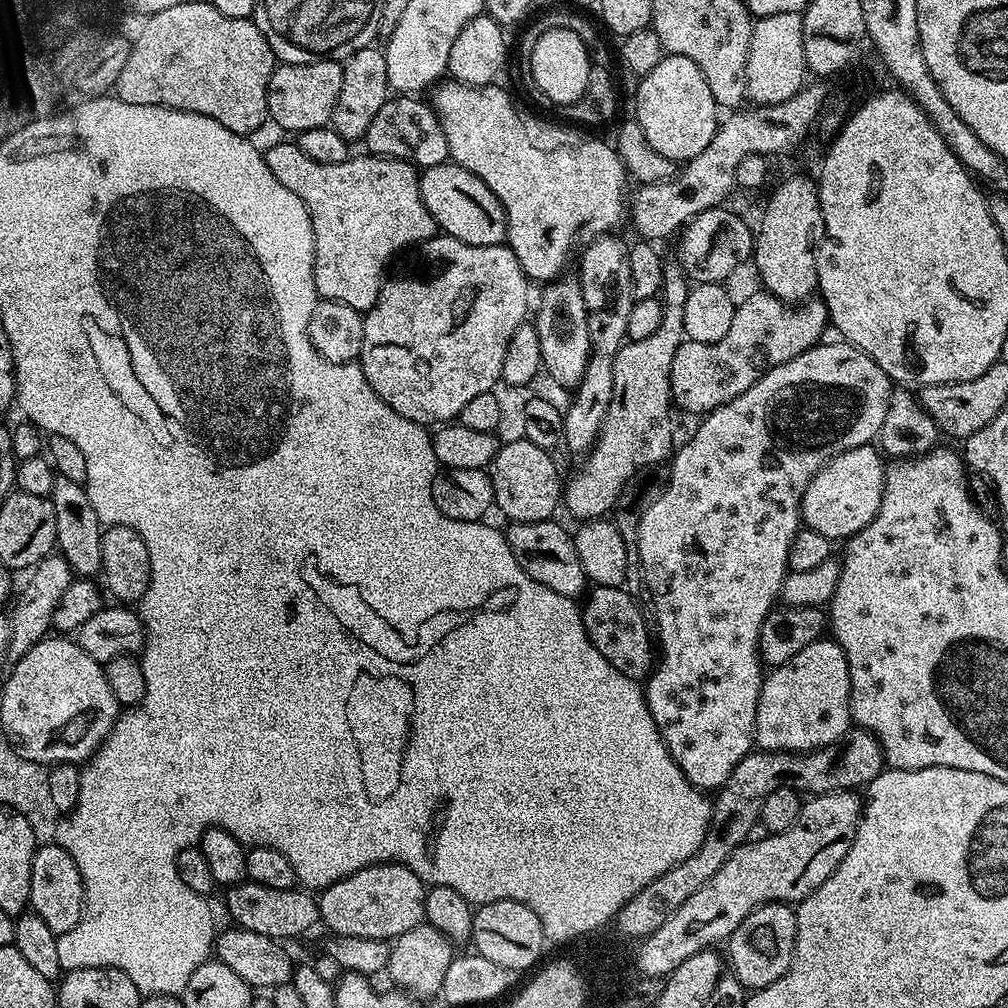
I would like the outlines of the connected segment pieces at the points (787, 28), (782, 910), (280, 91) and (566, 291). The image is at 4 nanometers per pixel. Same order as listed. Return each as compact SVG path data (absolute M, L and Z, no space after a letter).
M801 13L759 17L752 26L752 41L746 66L747 99L752 100L751 103L756 106L786 102L791 96L795 96L805 83Z
M788 902L762 904L741 922L738 926L738 930L734 930L734 934L729 936L726 941L726 947L728 947L728 956L726 952L726 960L730 965L731 975L735 976L736 979L744 985L745 989L748 990L755 990L757 988L770 986L770 982L774 982L778 978L782 978L782 974L786 974L786 970L794 958L795 945L796 913L793 905Z
M315 60L309 64L285 64L281 63L272 72L270 86L268 87L268 115L271 123L285 128L292 134L327 125L334 114L334 106L338 102L338 90L342 90L342 74L344 65L338 60Z
M557 278L543 285L544 293L540 296L540 309L536 312L534 323L538 330L538 342L542 342L542 362L543 371L548 372L548 376L556 384L569 384L575 386L580 383L586 366L588 365L588 356L592 352L592 343L590 342L590 330L588 329L588 311L586 302L582 298L579 279L564 280Z

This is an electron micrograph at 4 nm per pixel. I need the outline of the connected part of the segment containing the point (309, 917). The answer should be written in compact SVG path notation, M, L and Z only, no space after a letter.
M245 882L231 885L227 892L228 912L233 920L231 923L254 934L266 934L266 938L277 942L289 942L321 923L317 897L311 891L299 887L274 890L270 886Z

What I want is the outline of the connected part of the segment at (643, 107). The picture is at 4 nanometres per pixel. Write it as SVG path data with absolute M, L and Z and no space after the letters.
M665 54L650 74L639 77L637 84L640 85L636 88L634 119L642 126L646 142L650 142L658 154L687 162L710 146L710 138L714 138L718 127L718 105L702 70L698 70L690 58Z

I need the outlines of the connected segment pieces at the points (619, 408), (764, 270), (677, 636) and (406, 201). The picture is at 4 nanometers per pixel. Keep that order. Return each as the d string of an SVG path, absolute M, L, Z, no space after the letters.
M668 266L664 270L664 284L661 286L658 296L662 301L662 322L660 323L660 328L654 330L654 334L650 334L646 338L641 340L628 340L624 345L618 350L618 354L614 358L614 390L612 391L612 401L606 412L606 418L602 422L600 427L600 432L596 436L596 440L592 443L592 447L588 449L586 455L583 457L584 465L573 474L572 477L567 477L566 483L562 488L562 504L566 509L568 507L568 512L572 516L577 516L577 521L583 522L585 520L598 520L607 517L609 513L615 509L616 500L620 497L620 492L628 485L629 480L633 476L651 469L652 464L660 464L669 459L674 452L674 443L672 444L672 412L674 413L674 405L672 402L672 387L670 386L670 366L674 362L674 354L678 350L680 341L682 339L682 333L684 330L684 307L686 306L686 298L688 297L688 289L690 287L690 281L684 274L684 269L679 266Z
M788 176L768 196L760 232L754 236L754 264L763 291L793 306L809 299L817 291L816 250L818 238L824 235L820 209L820 190L815 179Z
M821 342L810 350L806 350L802 354L798 354L798 358L790 358L790 362L782 362L782 366L774 366L774 370L770 370L758 382L754 382L754 386L750 386L750 390L746 390L746 394L738 394L738 398L734 398L726 406L718 406L714 411L707 413L703 417L704 420L696 428L696 433L685 442L684 445L675 449L674 455L671 457L670 465L672 469L668 472L668 480L663 485L662 491L653 499L652 503L644 509L644 513L640 515L640 525L636 533L638 534L638 554L640 555L640 570L642 573L643 583L648 583L648 592L652 595L652 604L656 607L656 624L660 627L660 640L658 636L658 659L655 661L654 667L643 685L644 697L648 703L650 714L654 718L654 722L660 731L660 737L664 739L664 744L668 747L668 753L674 758L674 762L682 770L682 774L686 774L686 778L694 787L701 790L719 790L724 785L726 778L730 778L730 774L734 770L734 766L738 766L738 762L742 762L742 758L746 758L749 752L754 748L754 737L756 734L756 711L758 710L758 698L760 697L760 687L764 684L766 675L765 665L760 658L760 647L758 646L758 638L762 630L762 622L767 618L768 613L773 611L774 605L777 603L780 595L780 588L784 584L784 578L788 575L788 555L790 554L790 546L794 542L796 533L802 527L800 518L800 500L804 497L806 486L814 478L814 474L818 474L818 470L824 467L829 460L832 460L838 454L842 454L851 448L857 448L863 444L872 444L877 439L882 430L882 421L886 419L886 410L890 406L890 398L894 391L894 382L882 370L882 366L878 366L874 362L874 358L870 358L862 350L858 350L854 345L847 342L839 342L840 344L828 344L829 342Z
M296 142L276 144L264 152L264 161L266 166L270 166L270 174L274 174L274 178L278 178L282 186L286 186L286 190L294 190L294 194L302 198L312 219L317 297L342 302L361 314L374 306L381 288L384 287L384 271L392 260L392 252L399 248L408 248L411 244L423 245L425 240L438 232L430 210L426 210L422 202L420 172L416 165L389 156L363 155L353 155L336 165L323 165L322 162L308 158Z

